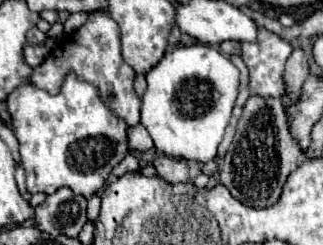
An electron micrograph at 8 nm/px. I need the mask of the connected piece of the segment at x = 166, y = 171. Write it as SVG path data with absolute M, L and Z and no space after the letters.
M160 155L152 161L152 165L156 167L158 175L162 179L166 179L168 183L186 183L188 181L188 165L184 159Z

